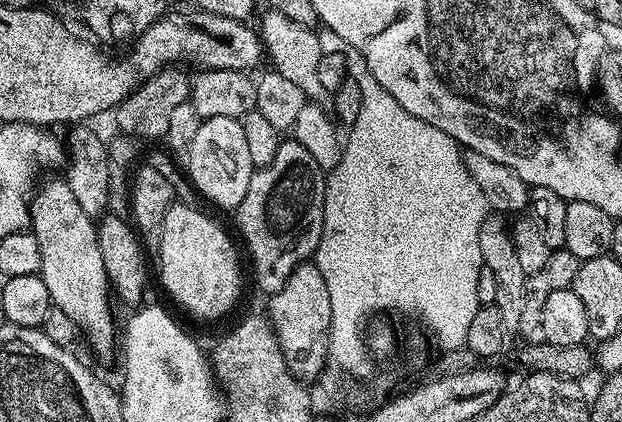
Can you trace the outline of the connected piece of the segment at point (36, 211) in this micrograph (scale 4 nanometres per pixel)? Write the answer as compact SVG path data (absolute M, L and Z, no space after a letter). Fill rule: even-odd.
M64 179L58 181L46 181L37 186L36 192L33 194L30 203L30 224L29 228L34 234L36 243L40 243L40 259L42 260L41 276L44 279L44 287L48 287L48 295L50 296L50 304L53 308L64 311L64 315L68 315L68 319L72 319L75 326L84 336L90 340L90 345L98 353L106 353L114 345L114 313L110 310L110 299L112 301L112 293L108 288L108 278L104 271L104 259L100 259L100 243L98 242L98 226L95 218L88 215L88 211L84 211L84 207L80 207L80 202L77 201L76 195L72 195L72 187L68 187L68 183Z

